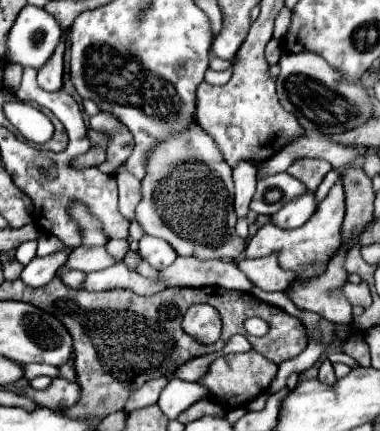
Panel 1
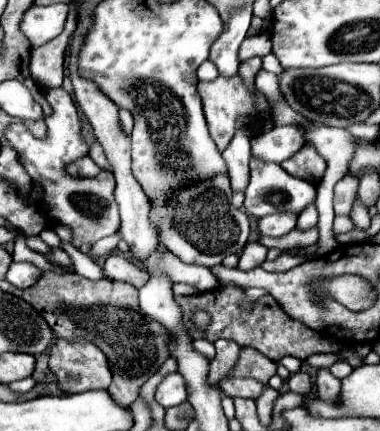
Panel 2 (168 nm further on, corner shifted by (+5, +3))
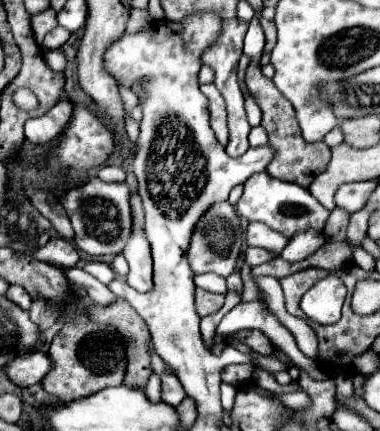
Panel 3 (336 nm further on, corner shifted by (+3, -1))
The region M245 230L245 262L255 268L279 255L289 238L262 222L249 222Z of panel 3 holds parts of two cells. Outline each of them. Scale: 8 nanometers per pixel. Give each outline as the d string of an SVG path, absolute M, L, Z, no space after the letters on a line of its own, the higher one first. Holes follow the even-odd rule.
M255 221L249 223L245 230L245 243L247 247L257 246L258 248L266 249L273 253L273 255L279 255L286 247L286 244L288 244L289 238L273 230L270 226Z
M246 246L245 248L245 262L251 267L255 268L260 264L264 264L270 261L274 255L273 253L267 251L263 248L258 248L257 246Z

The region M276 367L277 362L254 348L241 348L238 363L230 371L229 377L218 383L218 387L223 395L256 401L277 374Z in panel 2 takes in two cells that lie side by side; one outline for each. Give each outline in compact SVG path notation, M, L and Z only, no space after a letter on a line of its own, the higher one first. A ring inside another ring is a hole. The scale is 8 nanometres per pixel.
M254 348L240 349L238 363L230 371L229 377L249 377L269 385L271 378L277 374L277 362L270 360Z
M227 377L218 383L223 395L232 398L254 399L254 401L264 393L266 386L267 384L249 377Z

